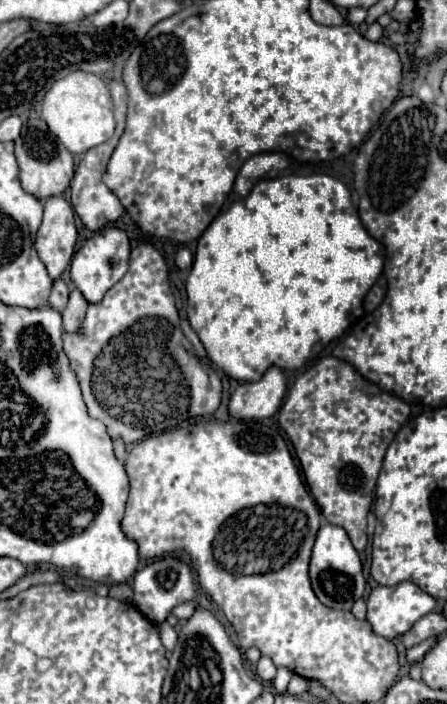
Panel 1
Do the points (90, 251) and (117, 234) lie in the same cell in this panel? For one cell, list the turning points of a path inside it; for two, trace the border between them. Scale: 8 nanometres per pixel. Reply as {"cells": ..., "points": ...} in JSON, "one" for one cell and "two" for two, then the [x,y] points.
{"cells":"one","points":[[93,252]]}

